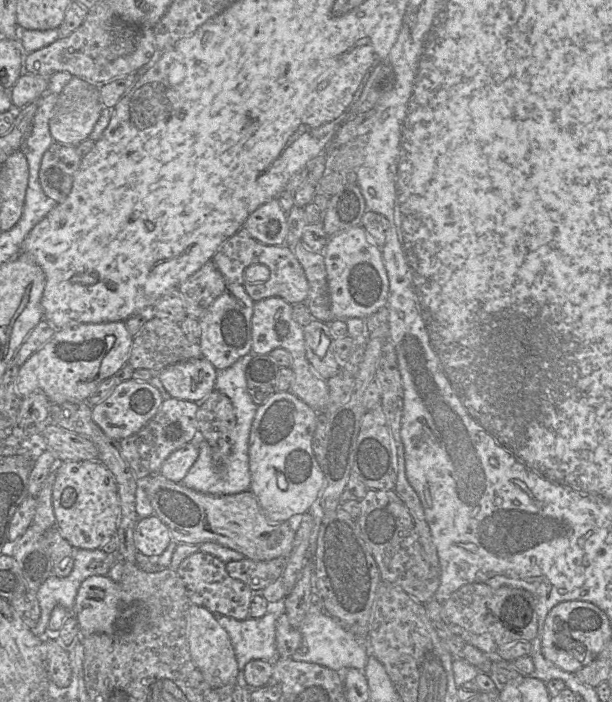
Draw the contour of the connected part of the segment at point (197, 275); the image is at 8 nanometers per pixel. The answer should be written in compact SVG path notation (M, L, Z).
M213 261L206 262L178 287L185 301L187 316L199 320L226 287L227 282Z

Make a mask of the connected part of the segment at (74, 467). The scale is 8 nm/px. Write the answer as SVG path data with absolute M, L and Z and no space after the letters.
M99 460L64 461L52 489L55 527L75 549L100 549L117 534L121 515L118 487L111 471Z

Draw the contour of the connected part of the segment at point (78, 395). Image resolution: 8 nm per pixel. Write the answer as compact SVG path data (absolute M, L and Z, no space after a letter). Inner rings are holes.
M125 321L76 324L56 329L53 337L33 353L20 367L15 388L26 397L34 391L41 391L51 403L85 401L106 378L112 377L129 361L133 336Z

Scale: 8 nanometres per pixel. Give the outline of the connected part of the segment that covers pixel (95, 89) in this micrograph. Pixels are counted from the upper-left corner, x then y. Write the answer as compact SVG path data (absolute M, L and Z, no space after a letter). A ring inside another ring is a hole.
M73 76L57 97L49 120L49 131L57 143L76 146L88 139L98 121L104 105L102 103L99 85L91 84L79 77Z

